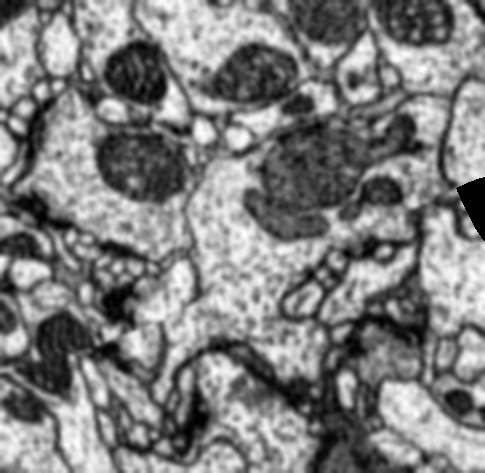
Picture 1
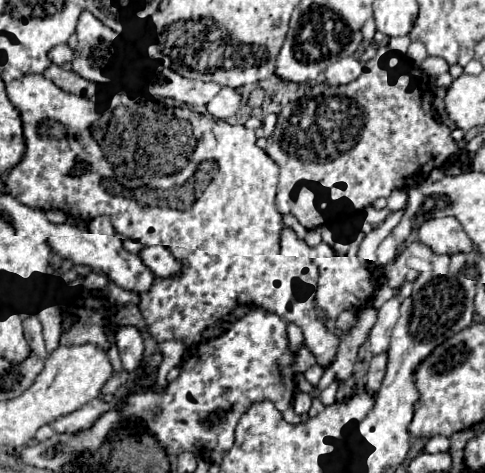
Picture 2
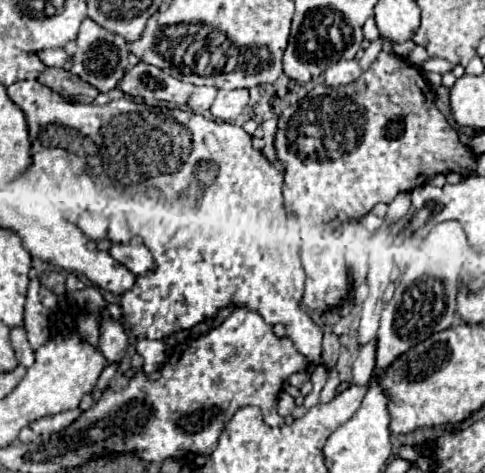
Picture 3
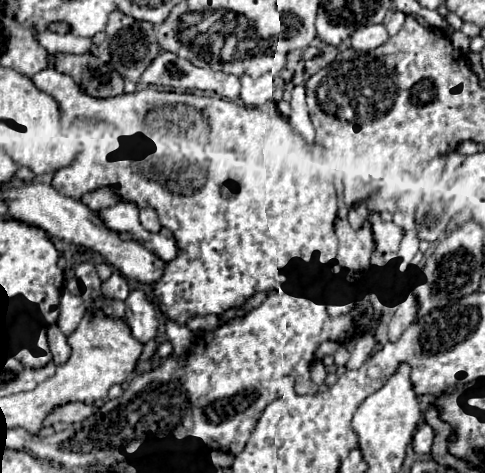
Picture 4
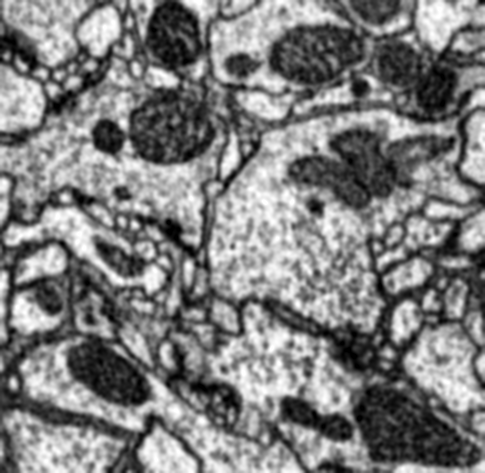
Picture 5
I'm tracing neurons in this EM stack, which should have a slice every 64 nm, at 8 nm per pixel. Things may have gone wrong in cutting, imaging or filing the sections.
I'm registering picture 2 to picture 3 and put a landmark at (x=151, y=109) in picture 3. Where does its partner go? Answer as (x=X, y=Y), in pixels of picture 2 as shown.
(x=149, y=106)

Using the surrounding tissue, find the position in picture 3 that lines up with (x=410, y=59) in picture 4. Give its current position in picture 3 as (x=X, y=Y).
(x=381, y=95)

